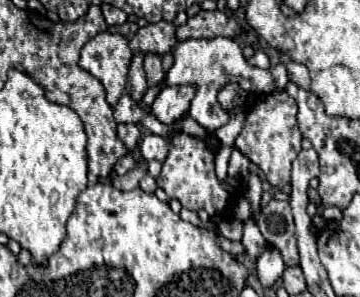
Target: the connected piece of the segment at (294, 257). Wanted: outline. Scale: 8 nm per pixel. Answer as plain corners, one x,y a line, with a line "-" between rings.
275,199
269,201
261,209
257,225
259,225
263,237
281,251
285,265
299,265
297,241
295,241
295,223
293,223
289,203
275,201

